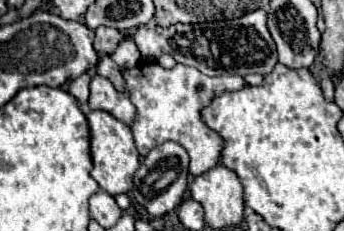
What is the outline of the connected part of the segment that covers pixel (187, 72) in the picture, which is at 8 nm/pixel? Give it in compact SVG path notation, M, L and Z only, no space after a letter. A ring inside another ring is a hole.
M141 61L137 67L125 73L125 83L129 91L131 103L137 107L137 119L131 125L135 145L139 155L147 155L151 147L165 143L167 139L181 143L191 157L189 173L193 177L209 171L219 163L223 141L201 121L201 109L209 105L209 101L225 91L237 91L245 85L243 77L237 75L221 75L221 77L205 77L199 69L187 65L175 65L173 69L163 69L159 63ZM203 85L205 91L197 91Z

